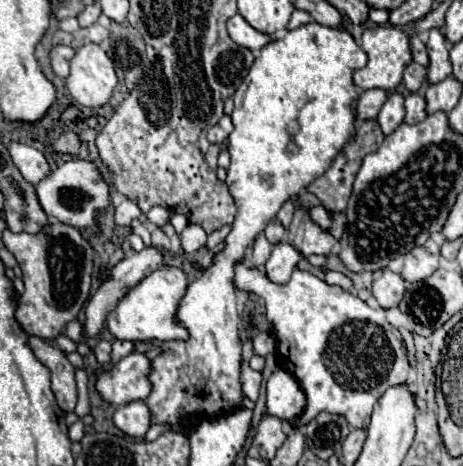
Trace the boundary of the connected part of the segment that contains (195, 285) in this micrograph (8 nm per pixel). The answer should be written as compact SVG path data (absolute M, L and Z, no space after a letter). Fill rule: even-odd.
M308 22L296 30L290 30L284 38L268 42L260 56L254 60L248 78L248 90L242 100L242 108L232 112L234 130L228 136L230 166L226 184L236 202L236 218L230 234L224 240L224 248L214 256L212 264L198 272L198 276L188 284L178 310L176 322L188 330L188 340L164 342L162 354L150 362L148 380L152 384L150 396L144 404L150 408L152 424L168 424L172 432L190 434L194 424L200 420L212 420L216 416L234 412L244 400L240 370L242 370L242 340L240 340L240 314L236 308L236 286L234 268L244 260L244 252L254 244L256 236L264 232L266 224L276 218L280 206L296 198L300 190L312 180L322 176L330 166L330 160L342 152L350 132L354 132L354 114L358 102L358 90L352 84L352 74L366 66L366 52L354 42L354 38L342 28L322 26L318 22Z

